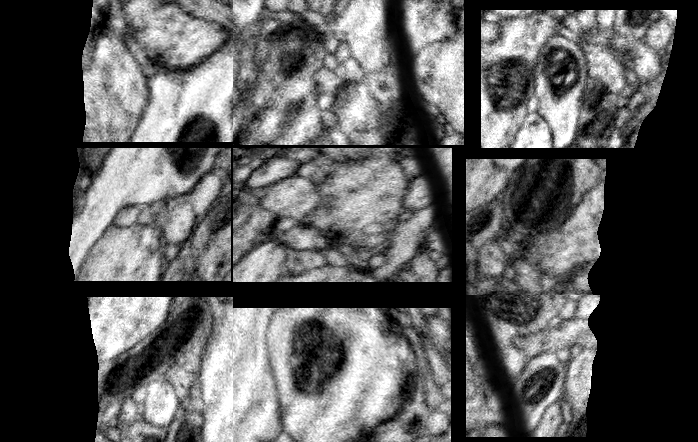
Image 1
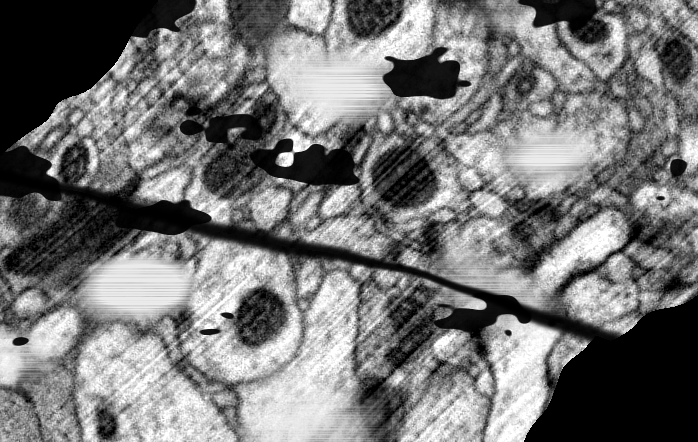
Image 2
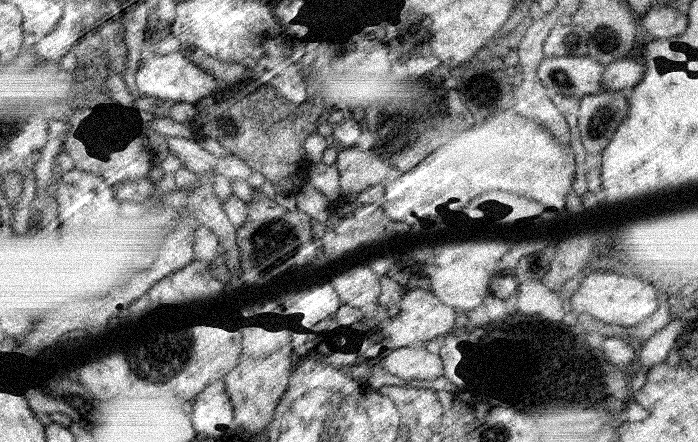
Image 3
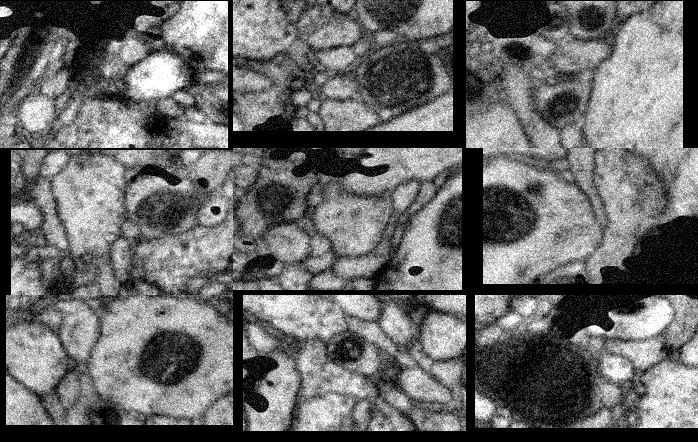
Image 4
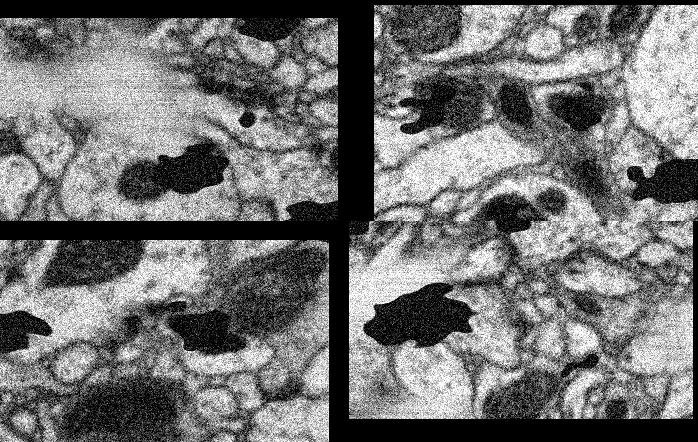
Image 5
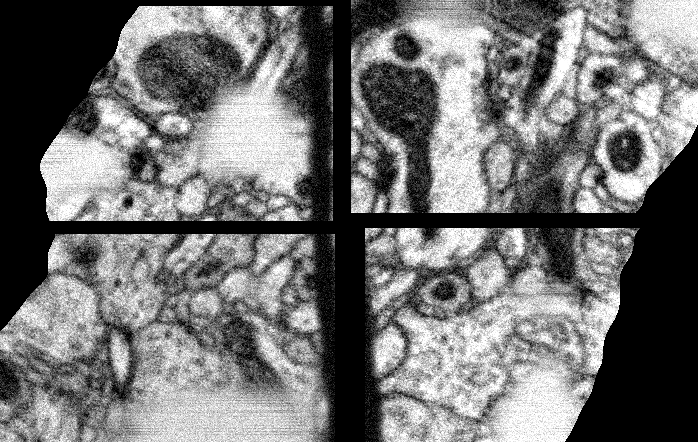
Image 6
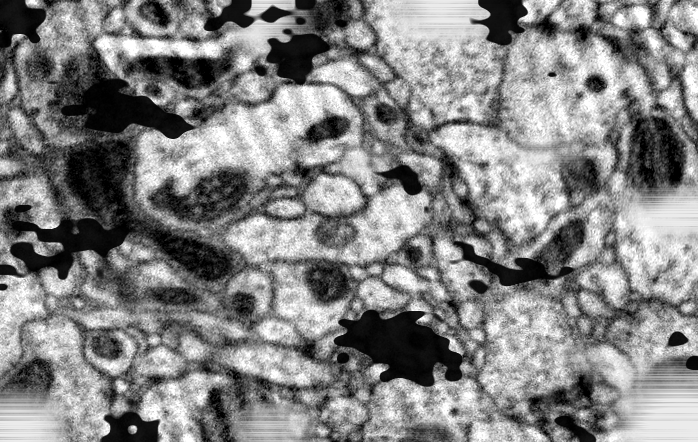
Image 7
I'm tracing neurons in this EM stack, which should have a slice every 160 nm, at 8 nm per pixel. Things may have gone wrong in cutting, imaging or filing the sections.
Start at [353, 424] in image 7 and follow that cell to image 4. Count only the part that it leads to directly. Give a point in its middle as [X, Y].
[322, 29]

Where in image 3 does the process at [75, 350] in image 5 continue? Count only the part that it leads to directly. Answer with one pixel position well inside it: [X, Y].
[422, 318]

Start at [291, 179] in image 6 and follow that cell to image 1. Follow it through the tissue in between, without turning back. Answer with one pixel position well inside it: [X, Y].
[289, 198]

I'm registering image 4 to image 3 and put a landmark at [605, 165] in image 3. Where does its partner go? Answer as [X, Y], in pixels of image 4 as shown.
[578, 134]

